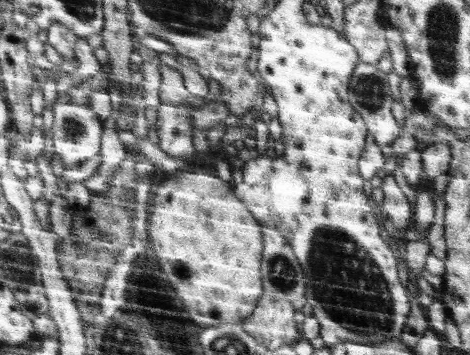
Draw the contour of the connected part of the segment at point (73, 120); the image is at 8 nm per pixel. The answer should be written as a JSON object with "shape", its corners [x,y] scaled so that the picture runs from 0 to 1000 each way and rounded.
{"shape":[[[145,287],[119,296],[113,313],[111,425],[113,437],[128,442],[128,459],[147,473],[179,459],[211,434],[219,352],[196,307]]]}

